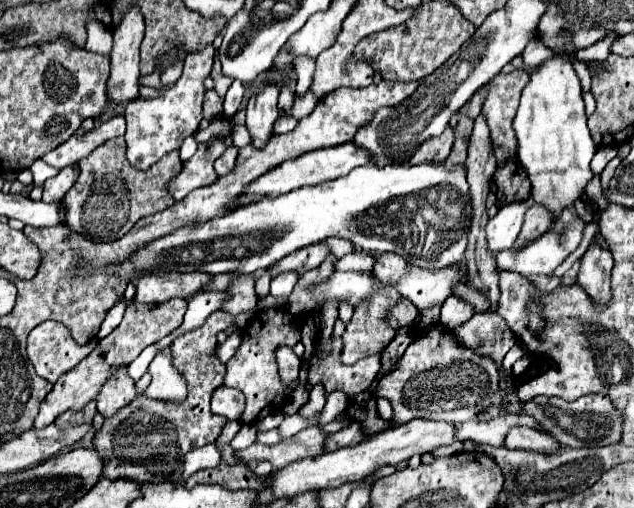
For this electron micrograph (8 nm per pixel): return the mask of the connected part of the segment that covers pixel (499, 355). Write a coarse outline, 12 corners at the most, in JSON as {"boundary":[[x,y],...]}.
{"boundary":[[475,314],[459,342],[501,362],[515,344],[499,314]]}

